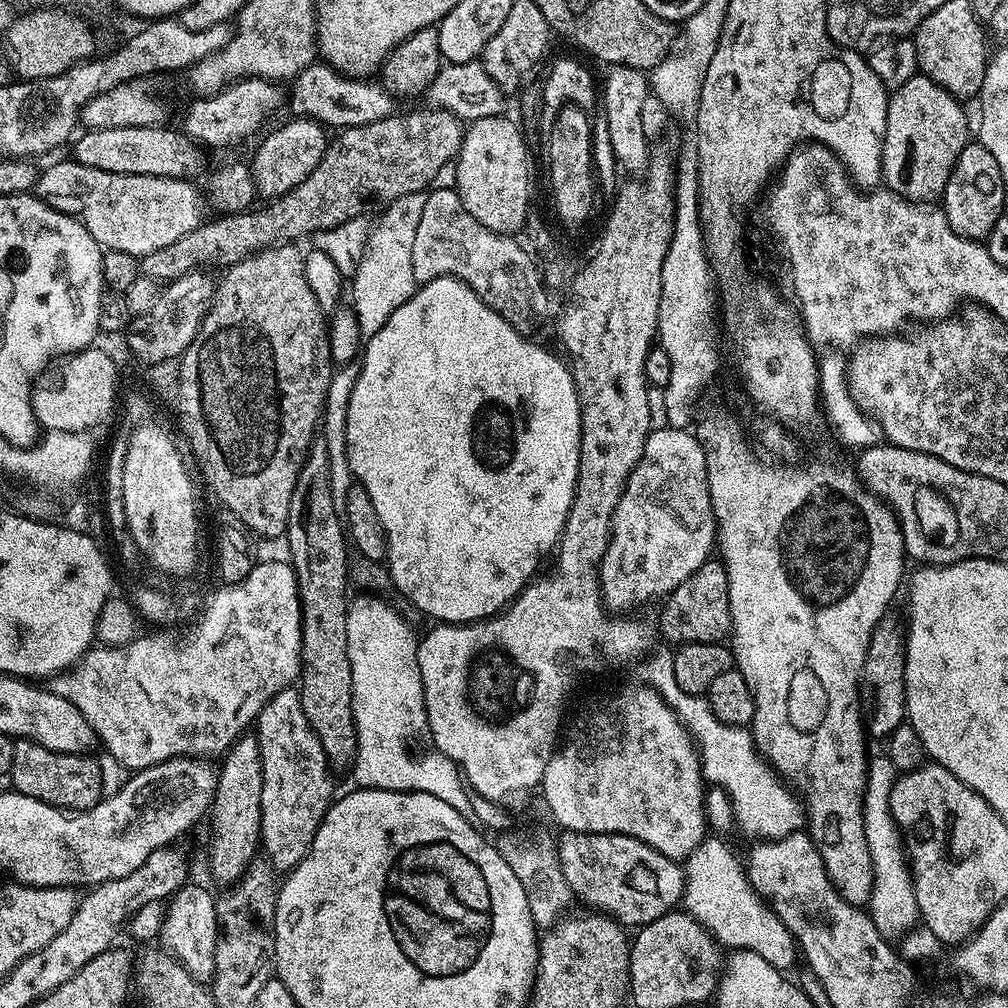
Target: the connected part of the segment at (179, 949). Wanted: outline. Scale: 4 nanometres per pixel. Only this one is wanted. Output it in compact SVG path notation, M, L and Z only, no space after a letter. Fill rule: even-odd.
M195 882L183 884L167 901L158 937L159 943L179 960L194 979L208 982L214 974L217 935L216 896Z

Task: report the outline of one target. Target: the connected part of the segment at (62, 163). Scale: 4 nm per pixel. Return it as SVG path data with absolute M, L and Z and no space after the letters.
M68 158L68 160L60 160L57 164L50 165L46 170L44 168L39 173L34 195L42 202L46 202L54 210L64 212L68 216L77 217L84 225L93 229L96 241L100 243L101 249L113 248L114 250L122 250L126 254L139 258L150 254L150 250L159 250L161 246L170 246L170 242L174 242L177 238L182 238L182 234L190 234L190 230L194 230L202 223L202 215L200 216L200 200L202 204L202 196L201 193L200 196L196 193L196 188L192 183L193 181L188 178L175 180L174 178L162 178L161 176L131 176L125 172L114 174L106 170L94 170L94 166L82 166L75 158Z

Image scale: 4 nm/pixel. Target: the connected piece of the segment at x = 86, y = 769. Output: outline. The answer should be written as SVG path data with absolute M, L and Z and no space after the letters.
M23 738L12 745L12 788L30 800L46 802L51 808L77 812L88 811L104 796L102 773L95 755L46 750L46 746Z

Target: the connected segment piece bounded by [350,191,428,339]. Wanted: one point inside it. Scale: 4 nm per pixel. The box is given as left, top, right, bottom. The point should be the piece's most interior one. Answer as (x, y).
(383, 279)

